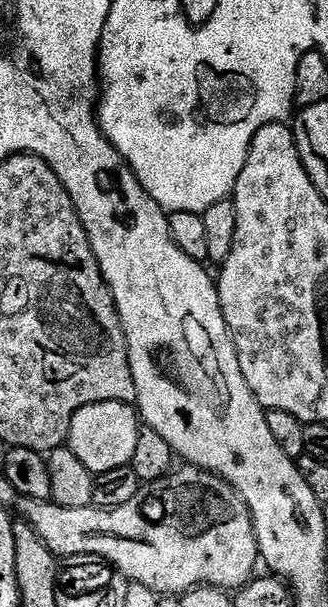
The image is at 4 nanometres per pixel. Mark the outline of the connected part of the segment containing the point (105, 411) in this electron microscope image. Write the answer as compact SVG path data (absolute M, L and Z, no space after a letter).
M117 401L94 403L82 407L74 415L67 444L74 451L74 455L78 455L78 459L86 463L92 474L114 471L114 467L132 464L134 447L138 444L141 428L141 418L132 405L123 405Z

